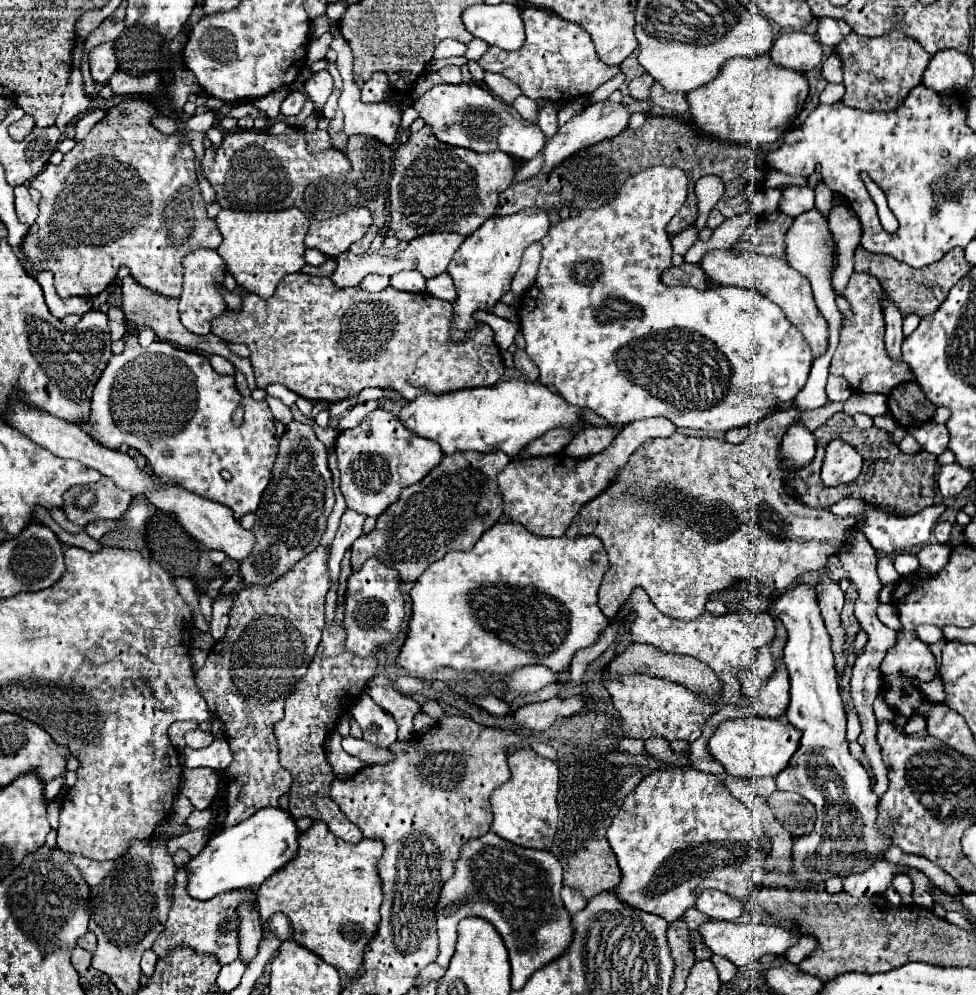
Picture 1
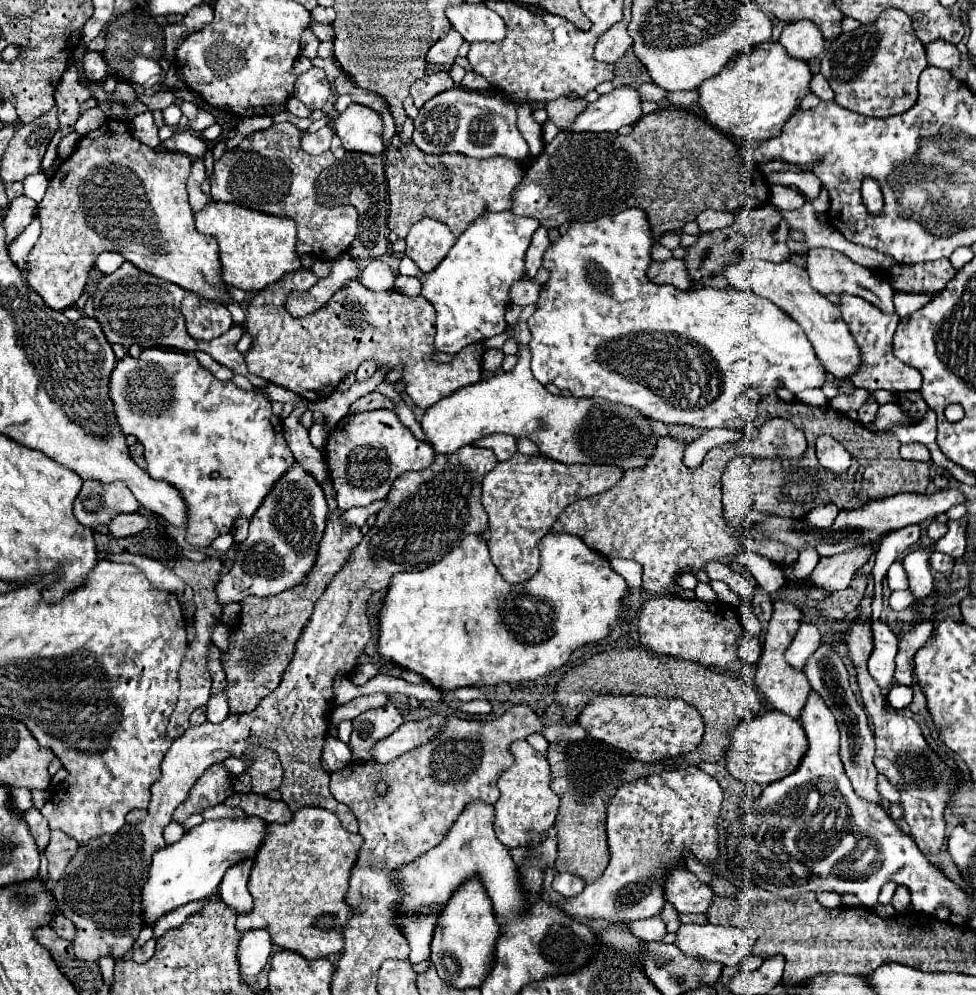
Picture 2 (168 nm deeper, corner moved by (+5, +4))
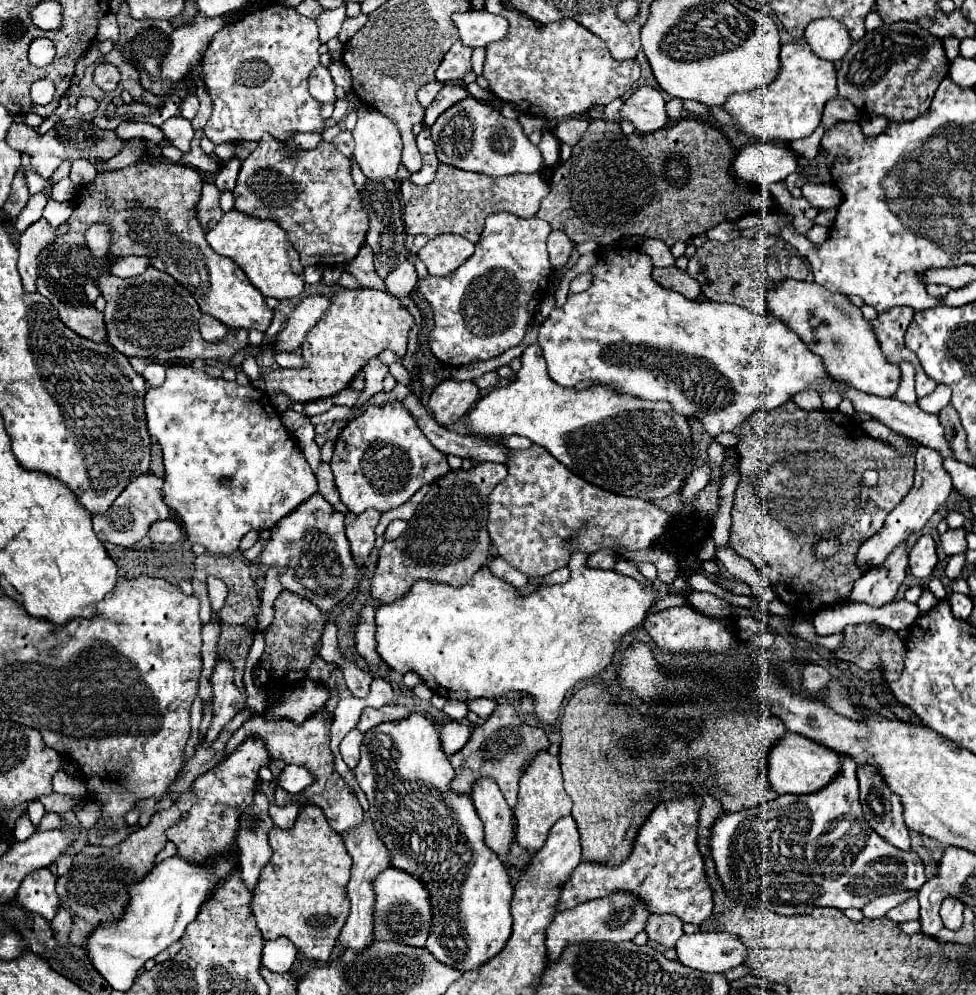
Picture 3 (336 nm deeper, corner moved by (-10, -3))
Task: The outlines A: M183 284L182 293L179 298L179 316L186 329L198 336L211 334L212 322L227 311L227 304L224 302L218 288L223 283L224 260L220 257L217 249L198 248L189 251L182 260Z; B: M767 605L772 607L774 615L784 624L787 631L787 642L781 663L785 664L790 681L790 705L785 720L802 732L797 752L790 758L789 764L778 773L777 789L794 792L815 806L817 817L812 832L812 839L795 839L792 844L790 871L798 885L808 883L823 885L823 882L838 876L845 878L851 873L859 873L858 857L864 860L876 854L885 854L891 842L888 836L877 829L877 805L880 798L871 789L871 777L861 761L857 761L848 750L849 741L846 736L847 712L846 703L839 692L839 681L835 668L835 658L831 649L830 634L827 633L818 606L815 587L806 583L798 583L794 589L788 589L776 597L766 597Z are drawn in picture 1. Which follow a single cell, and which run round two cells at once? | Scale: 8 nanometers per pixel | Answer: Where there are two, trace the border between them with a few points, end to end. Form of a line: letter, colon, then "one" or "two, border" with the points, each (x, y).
A: one
B: one

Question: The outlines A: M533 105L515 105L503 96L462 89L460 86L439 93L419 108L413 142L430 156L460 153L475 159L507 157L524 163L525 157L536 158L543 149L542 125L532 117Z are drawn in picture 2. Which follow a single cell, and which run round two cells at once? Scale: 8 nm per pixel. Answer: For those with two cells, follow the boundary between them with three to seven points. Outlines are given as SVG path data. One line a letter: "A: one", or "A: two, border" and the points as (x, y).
A: two, border (516, 105), (516, 127), (527, 144), (530, 156)

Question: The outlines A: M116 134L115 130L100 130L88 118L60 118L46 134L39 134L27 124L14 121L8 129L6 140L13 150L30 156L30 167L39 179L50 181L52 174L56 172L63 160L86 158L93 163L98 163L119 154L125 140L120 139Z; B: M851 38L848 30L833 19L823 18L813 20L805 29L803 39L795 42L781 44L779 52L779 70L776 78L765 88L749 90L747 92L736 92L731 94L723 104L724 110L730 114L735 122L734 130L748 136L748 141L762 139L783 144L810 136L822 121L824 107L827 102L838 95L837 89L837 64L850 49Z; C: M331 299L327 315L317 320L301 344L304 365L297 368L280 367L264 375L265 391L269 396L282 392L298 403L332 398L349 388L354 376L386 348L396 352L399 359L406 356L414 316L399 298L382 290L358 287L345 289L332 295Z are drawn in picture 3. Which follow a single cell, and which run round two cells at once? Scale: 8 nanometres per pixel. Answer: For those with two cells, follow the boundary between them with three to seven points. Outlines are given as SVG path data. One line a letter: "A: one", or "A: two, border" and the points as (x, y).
A: one
B: two, border (804, 39), (804, 42), (818, 56), (836, 64)
C: one

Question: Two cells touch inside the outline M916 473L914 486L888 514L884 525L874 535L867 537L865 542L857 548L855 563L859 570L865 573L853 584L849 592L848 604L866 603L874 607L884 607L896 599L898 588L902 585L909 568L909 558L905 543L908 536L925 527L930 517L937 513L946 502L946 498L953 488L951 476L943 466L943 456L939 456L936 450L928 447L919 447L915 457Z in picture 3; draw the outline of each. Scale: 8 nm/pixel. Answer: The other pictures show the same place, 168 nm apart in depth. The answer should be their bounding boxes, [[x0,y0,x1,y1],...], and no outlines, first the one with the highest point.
[[855,447,953,571],[846,543,909,607]]

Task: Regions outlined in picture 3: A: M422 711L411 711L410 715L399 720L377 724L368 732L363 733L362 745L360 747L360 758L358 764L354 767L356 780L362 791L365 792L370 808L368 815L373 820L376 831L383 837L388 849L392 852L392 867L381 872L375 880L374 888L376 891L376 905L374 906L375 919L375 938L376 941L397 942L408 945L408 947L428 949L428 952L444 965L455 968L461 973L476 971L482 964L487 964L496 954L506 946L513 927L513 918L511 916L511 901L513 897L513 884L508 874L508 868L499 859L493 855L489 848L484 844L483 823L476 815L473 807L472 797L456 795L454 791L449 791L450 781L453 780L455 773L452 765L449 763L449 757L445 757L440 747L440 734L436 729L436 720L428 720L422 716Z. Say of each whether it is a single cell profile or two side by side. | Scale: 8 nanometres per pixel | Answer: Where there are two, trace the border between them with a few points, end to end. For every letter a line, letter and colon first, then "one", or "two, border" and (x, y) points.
A: two, border (392, 867), (415, 874), (428, 888), (433, 917), (426, 941), (427, 948)

